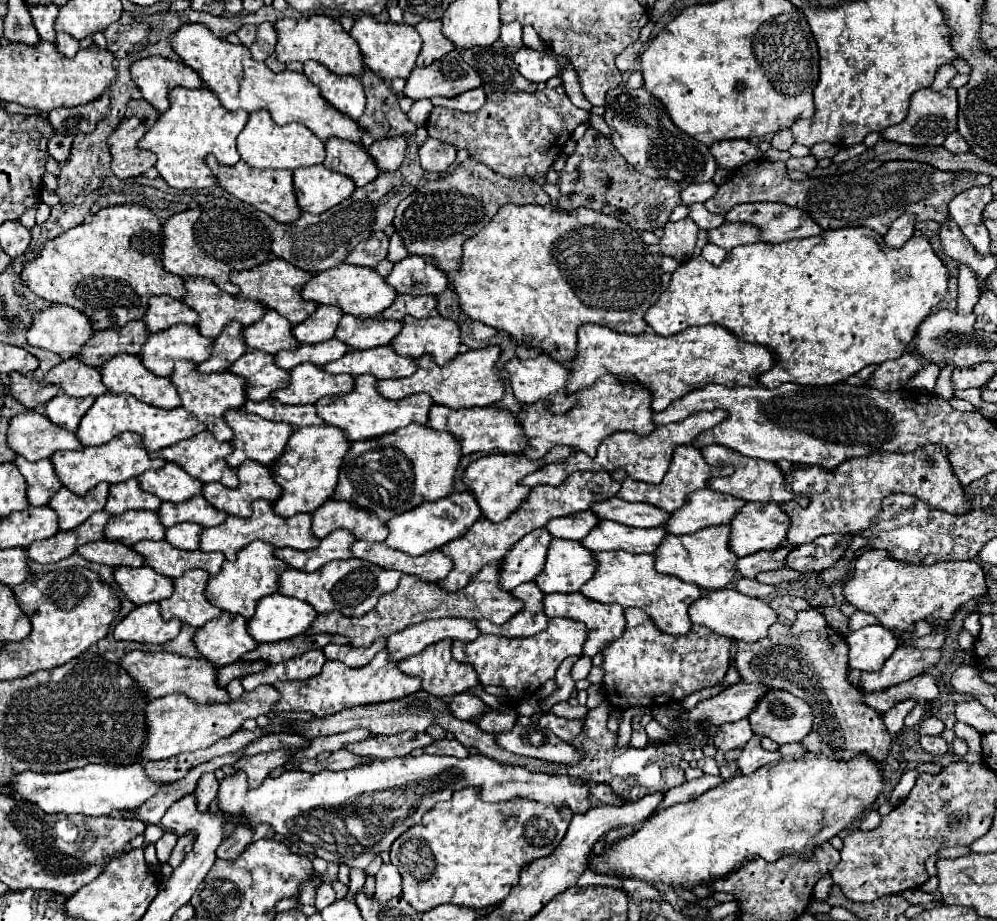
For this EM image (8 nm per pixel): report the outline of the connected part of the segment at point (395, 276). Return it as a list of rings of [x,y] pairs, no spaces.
[[[406,256],[394,264],[392,272],[384,278],[398,294],[442,294],[448,288],[448,278],[442,270],[434,266],[430,258],[424,256]]]

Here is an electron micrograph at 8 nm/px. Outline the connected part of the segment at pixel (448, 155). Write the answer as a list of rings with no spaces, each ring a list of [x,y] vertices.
[[[428,138],[420,150],[420,164],[426,172],[446,172],[456,160],[456,148],[452,144]]]

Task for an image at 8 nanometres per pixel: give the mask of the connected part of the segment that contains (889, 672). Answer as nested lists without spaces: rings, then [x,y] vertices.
[[[898,646],[894,654],[886,660],[882,670],[862,672],[860,686],[866,692],[880,692],[884,688],[906,682],[926,672],[938,660],[940,660],[940,650],[920,650],[920,648],[910,648],[910,646]]]

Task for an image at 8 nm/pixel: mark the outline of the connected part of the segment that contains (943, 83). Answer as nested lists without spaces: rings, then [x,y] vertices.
[[[945,64],[938,70],[931,88],[936,91],[940,91],[946,87],[950,80],[957,74],[956,69],[951,64]]]

